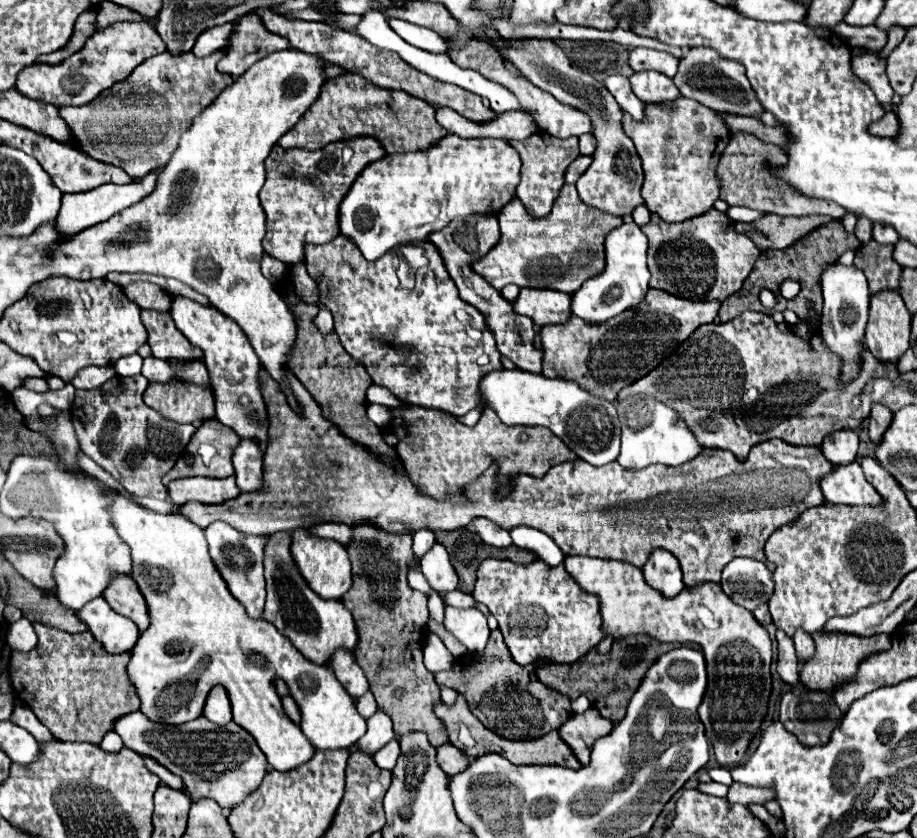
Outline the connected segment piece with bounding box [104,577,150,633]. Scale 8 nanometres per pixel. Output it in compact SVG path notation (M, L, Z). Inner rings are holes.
M114 577L110 587L104 591L104 599L116 613L132 619L140 633L148 629L148 605L144 605L144 599L132 577Z

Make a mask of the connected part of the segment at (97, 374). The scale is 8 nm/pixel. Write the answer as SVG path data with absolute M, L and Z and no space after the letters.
M86 367L84 371L76 373L76 377L70 383L76 389L96 389L114 377L116 377L114 367Z

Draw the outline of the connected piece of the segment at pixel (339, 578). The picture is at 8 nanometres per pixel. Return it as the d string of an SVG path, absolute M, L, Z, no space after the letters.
M298 527L294 529L292 555L302 577L308 581L310 589L316 591L322 599L342 599L342 595L352 587L352 567L350 567L348 551L342 543L332 539L320 539L312 535L310 529Z

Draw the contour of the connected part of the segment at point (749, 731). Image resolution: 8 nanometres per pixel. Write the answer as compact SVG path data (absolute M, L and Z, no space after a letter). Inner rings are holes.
M566 557L568 573L576 583L600 599L602 631L614 639L646 633L658 641L696 641L706 659L708 687L698 707L706 737L714 745L722 767L740 765L748 745L758 731L772 689L770 659L772 643L768 631L752 619L748 609L736 605L718 583L702 583L684 589L676 599L666 599L646 585L642 571L620 561L592 557Z

